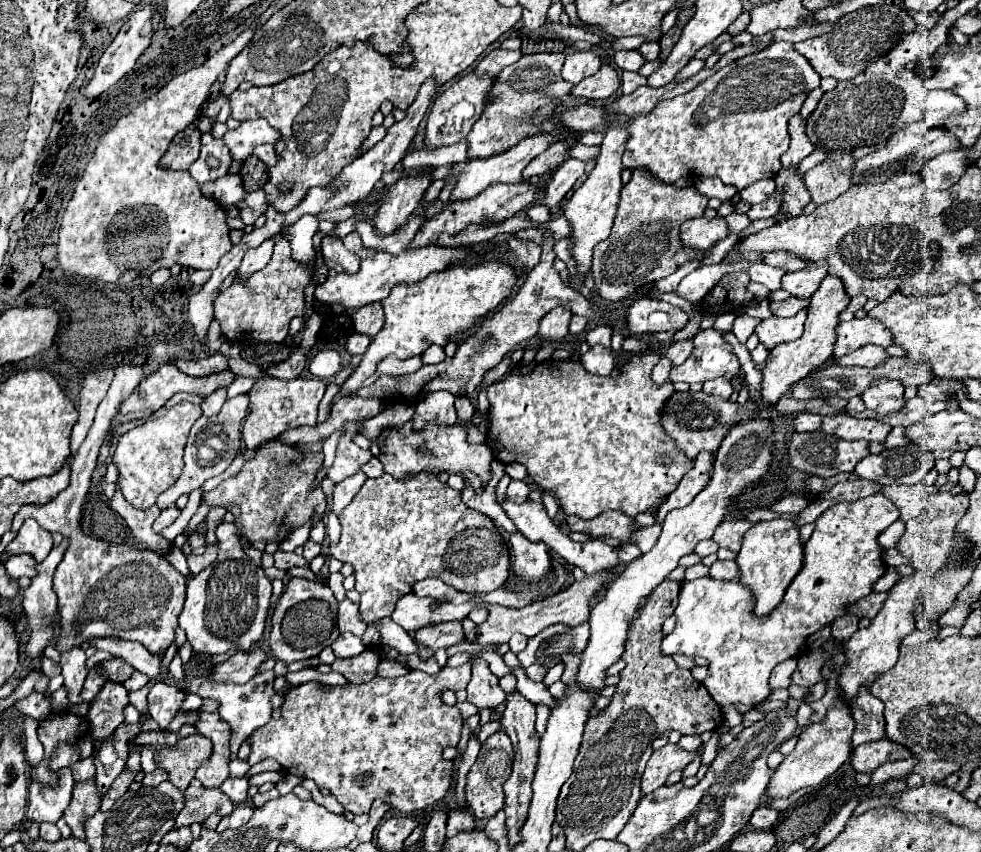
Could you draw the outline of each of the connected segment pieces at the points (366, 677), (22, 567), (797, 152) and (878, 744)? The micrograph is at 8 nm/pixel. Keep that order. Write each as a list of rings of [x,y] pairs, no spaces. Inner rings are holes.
[[[366,648],[358,656],[336,660],[332,664],[332,670],[344,674],[344,678],[352,684],[362,684],[362,682],[370,682],[376,676],[378,664],[380,664],[378,650],[376,648]]]
[[[28,554],[10,556],[6,560],[6,568],[8,568],[8,574],[12,578],[22,578],[22,576],[34,578],[36,576],[36,560],[32,556],[28,556]]]
[[[798,114],[788,124],[788,130],[790,130],[790,148],[782,154],[782,168],[798,166],[808,154],[814,152],[814,144],[804,134],[804,122],[802,122],[802,118]]]
[[[882,738],[882,740],[866,742],[866,744],[858,746],[854,750],[854,756],[850,762],[852,762],[854,770],[870,774],[872,770],[876,770],[880,764],[884,764],[888,760],[902,760],[908,756],[912,756],[912,752],[906,746],[892,742],[888,738]]]

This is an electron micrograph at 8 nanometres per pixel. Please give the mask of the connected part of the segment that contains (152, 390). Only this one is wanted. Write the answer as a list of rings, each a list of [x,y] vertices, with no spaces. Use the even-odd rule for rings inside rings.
[[[174,364],[160,366],[158,372],[146,376],[140,382],[140,386],[136,388],[136,392],[128,400],[124,400],[124,404],[120,406],[120,412],[118,412],[116,420],[112,422],[112,426],[118,424],[118,422],[128,422],[128,420],[136,420],[136,418],[148,418],[154,410],[158,410],[176,392],[190,392],[190,394],[198,394],[198,396],[208,396],[208,394],[216,392],[222,386],[228,388],[234,380],[236,380],[236,374],[230,372],[230,370],[224,370],[224,372],[218,372],[218,374],[210,374],[210,376],[204,376],[204,378],[194,378],[194,376],[188,376],[188,374],[180,372]]]

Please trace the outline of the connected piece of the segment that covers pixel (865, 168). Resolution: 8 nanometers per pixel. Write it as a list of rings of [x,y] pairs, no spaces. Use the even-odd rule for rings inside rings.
[[[914,122],[914,124],[908,124],[906,128],[902,128],[900,132],[896,132],[886,142],[886,146],[880,146],[876,152],[858,160],[852,182],[854,184],[860,184],[860,182],[874,184],[874,182],[884,182],[886,176],[892,176],[898,172],[920,172],[920,168],[924,168],[924,164],[930,158],[934,158],[940,152],[956,150],[956,148],[960,148],[960,140],[952,132],[942,130],[942,128],[926,128],[924,122]]]

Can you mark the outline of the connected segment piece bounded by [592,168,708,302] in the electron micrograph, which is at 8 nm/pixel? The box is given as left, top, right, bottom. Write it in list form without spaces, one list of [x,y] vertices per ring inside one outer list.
[[[642,168],[632,171],[632,177],[627,185],[624,185],[620,192],[620,202],[618,202],[618,212],[614,218],[614,226],[610,236],[600,242],[594,248],[594,258],[592,258],[592,276],[596,280],[596,292],[606,298],[606,300],[622,300],[628,294],[632,294],[640,286],[648,286],[652,282],[658,282],[660,278],[666,278],[672,274],[680,264],[698,258],[702,252],[684,248],[678,240],[678,228],[684,220],[688,218],[698,218],[704,214],[708,204],[708,198],[702,196],[694,186],[688,188],[674,188],[672,184],[664,182],[652,182],[650,174],[642,172]]]

